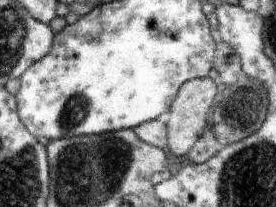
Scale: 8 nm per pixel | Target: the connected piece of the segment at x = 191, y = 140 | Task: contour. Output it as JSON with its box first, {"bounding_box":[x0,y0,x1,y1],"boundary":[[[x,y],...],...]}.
{"bounding_box":[164,76,216,156],"boundary":[[[209,76],[193,79],[181,87],[176,101],[164,117],[168,127],[167,149],[175,156],[188,155],[202,137],[214,97],[216,85]]]}

